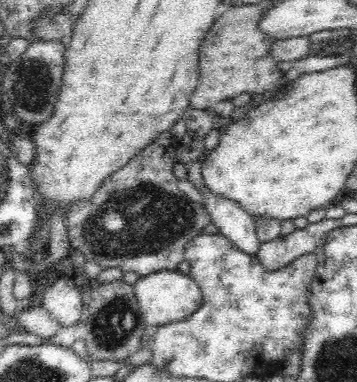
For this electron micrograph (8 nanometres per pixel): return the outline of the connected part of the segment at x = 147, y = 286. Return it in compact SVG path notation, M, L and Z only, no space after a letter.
M177 270L156 271L149 275L140 276L133 285L133 290L144 322L148 328L153 330L168 323L183 321L203 303L201 289L195 284L194 279Z

